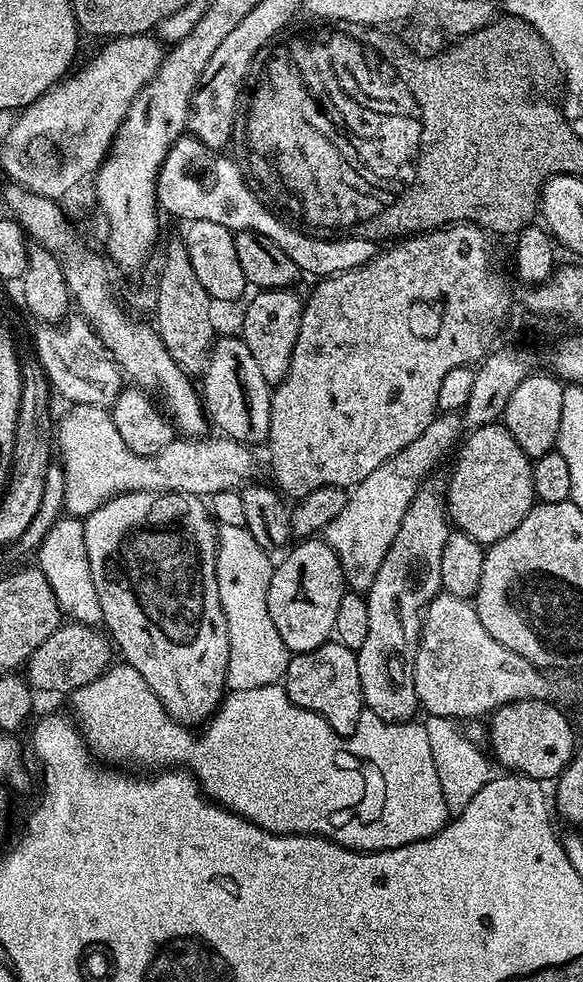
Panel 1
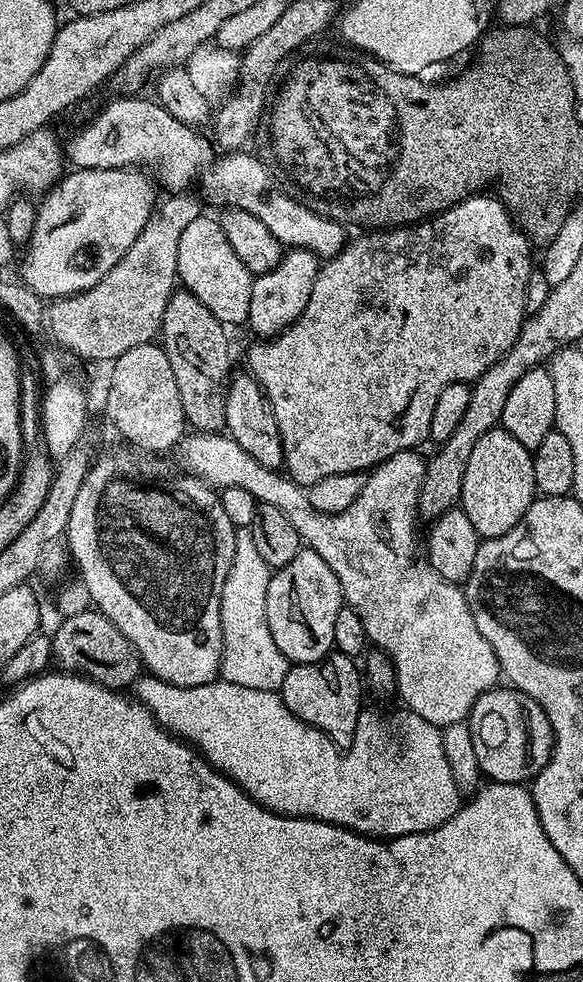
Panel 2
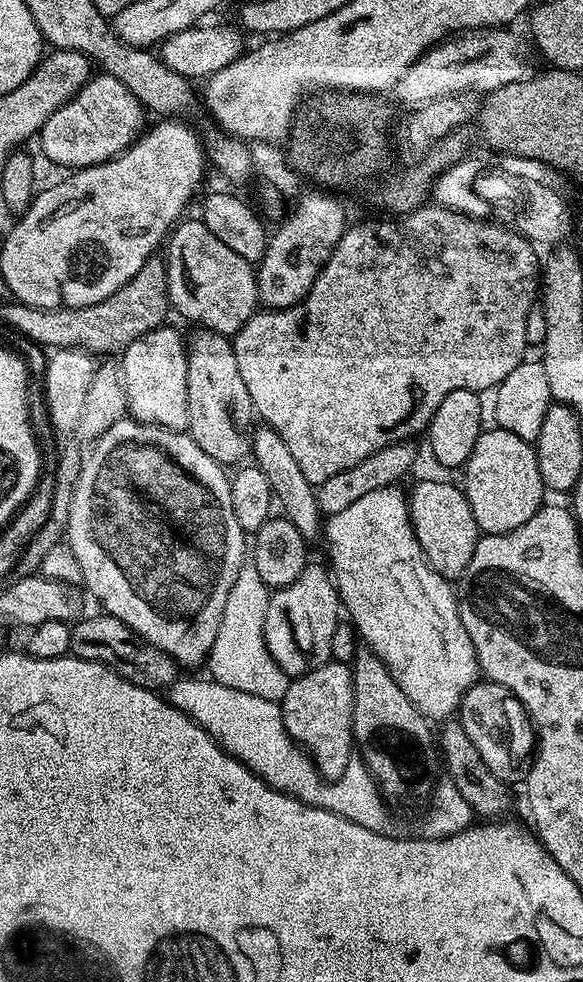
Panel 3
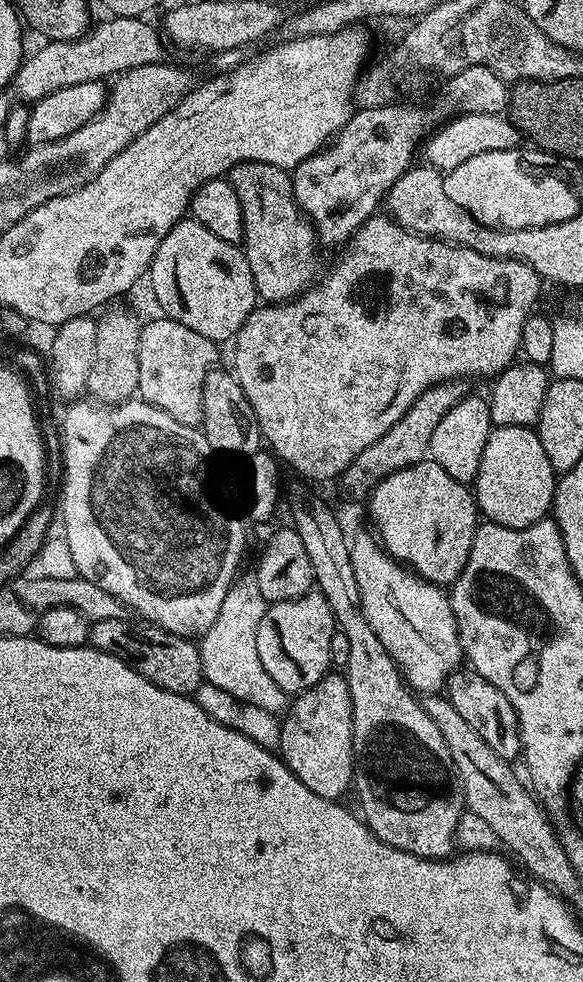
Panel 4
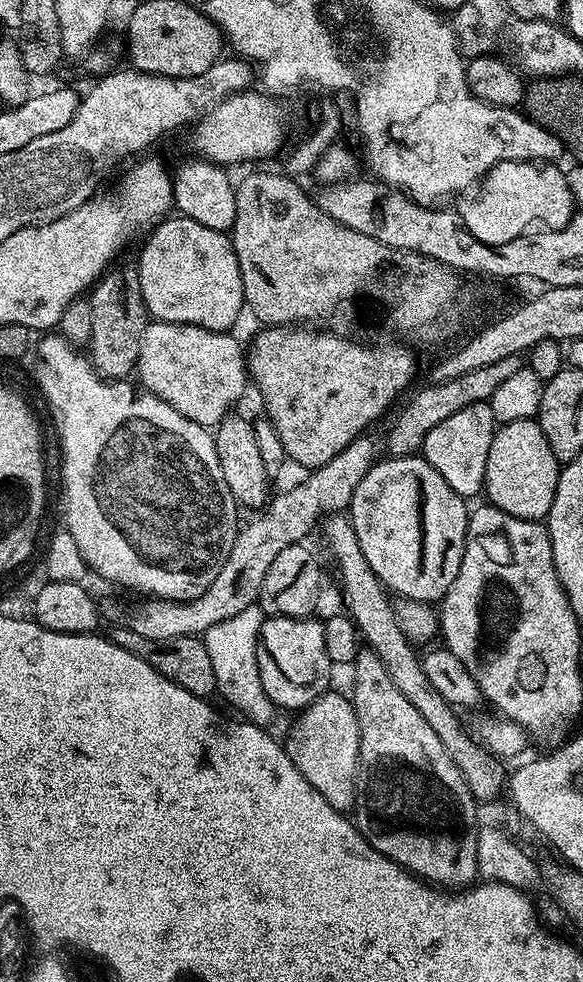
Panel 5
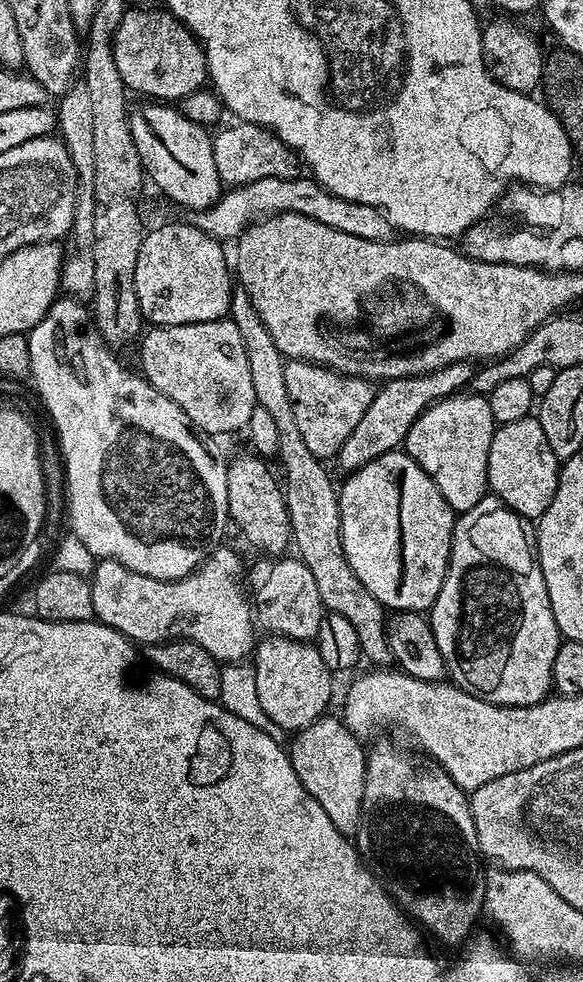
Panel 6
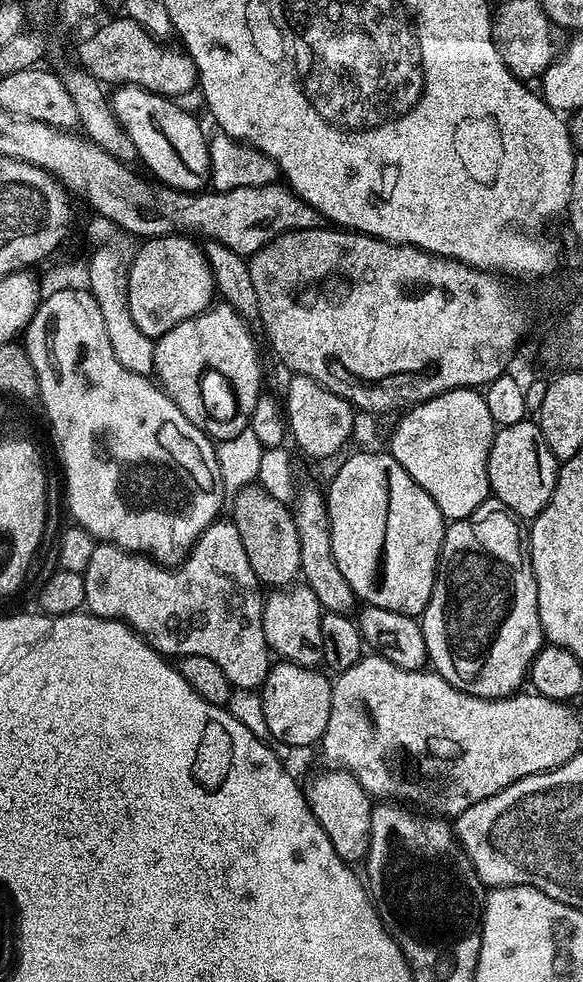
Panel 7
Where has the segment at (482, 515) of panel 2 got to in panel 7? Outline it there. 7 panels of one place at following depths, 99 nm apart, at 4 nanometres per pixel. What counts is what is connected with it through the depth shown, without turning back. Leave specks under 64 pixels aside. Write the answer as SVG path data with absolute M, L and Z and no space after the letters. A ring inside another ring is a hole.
M535 419L497 427L488 455L488 487L491 495L511 510L513 516L524 522L535 520L554 494L558 461L546 446L542 430Z

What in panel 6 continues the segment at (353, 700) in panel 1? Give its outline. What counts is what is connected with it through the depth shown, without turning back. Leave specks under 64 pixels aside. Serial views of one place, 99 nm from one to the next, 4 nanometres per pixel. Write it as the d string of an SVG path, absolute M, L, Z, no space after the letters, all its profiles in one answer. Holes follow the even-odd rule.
M325 714L316 720L310 726L306 726L301 732L295 733L296 740L290 744L290 755L292 757L292 765L294 766L294 774L298 774L298 778L302 782L302 786L314 798L314 802L318 802L318 806L322 806L322 810L326 810L326 818L330 818L330 822L334 822L334 826L340 833L349 838L355 837L356 832L360 829L360 819L362 818L362 786L366 782L366 748L363 748L361 737L355 732L349 731L344 725L343 719L339 715Z

